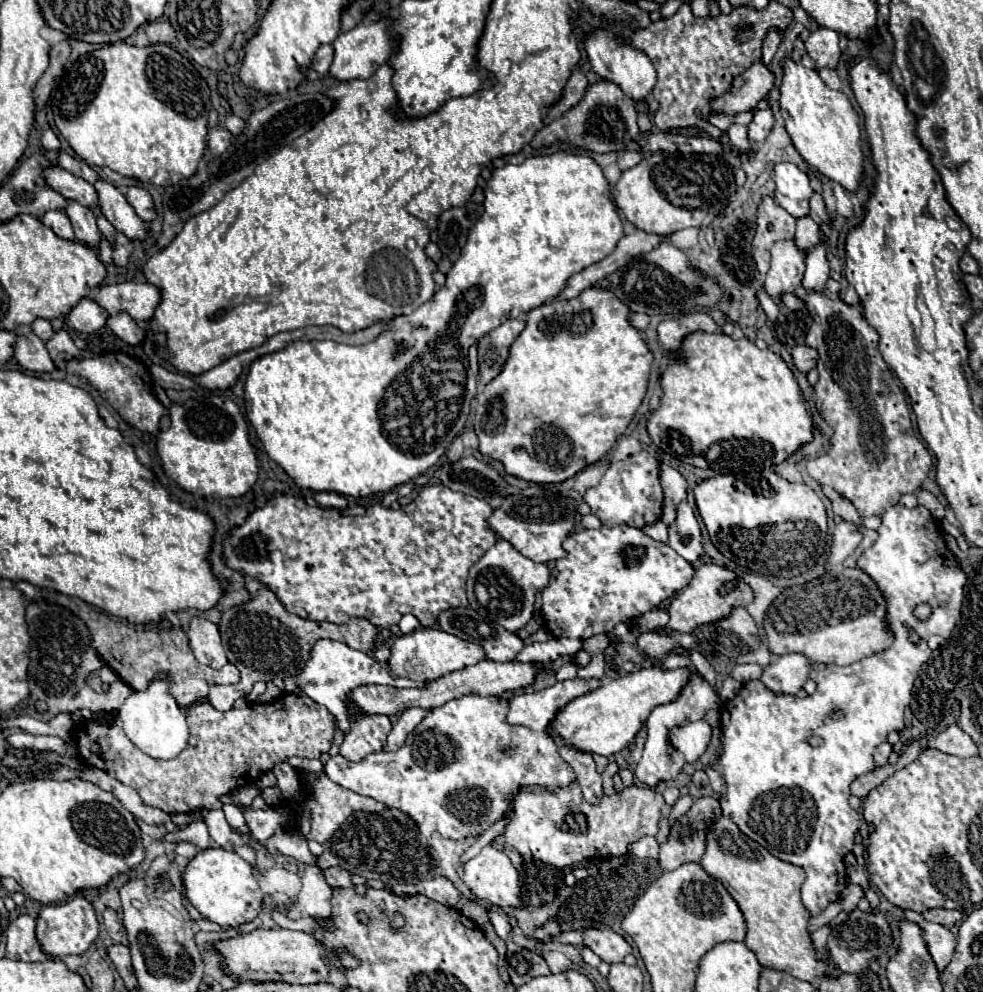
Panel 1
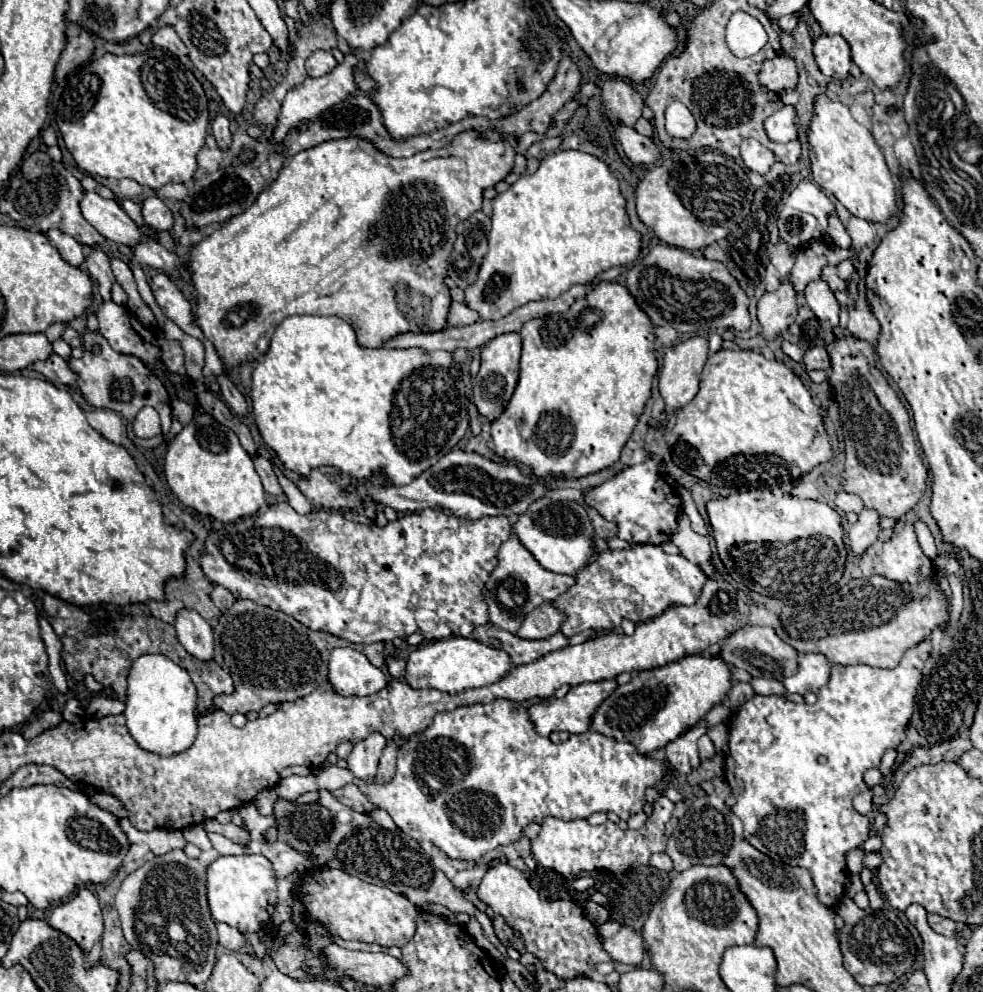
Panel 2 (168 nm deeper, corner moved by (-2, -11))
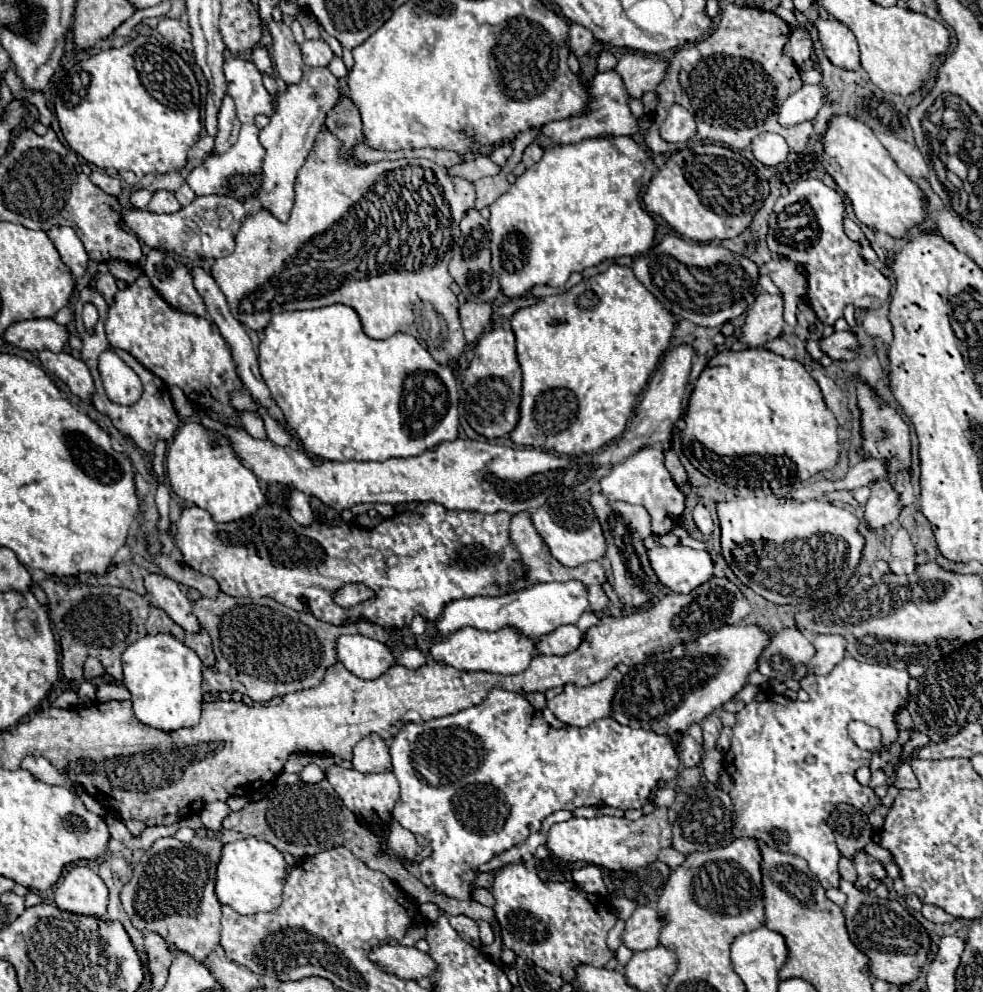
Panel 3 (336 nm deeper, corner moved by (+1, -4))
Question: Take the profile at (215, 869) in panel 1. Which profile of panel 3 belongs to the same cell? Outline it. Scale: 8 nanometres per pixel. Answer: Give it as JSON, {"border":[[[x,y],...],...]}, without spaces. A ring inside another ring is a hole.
{"border":[[[247,837],[223,847],[223,857],[217,865],[217,887],[215,893],[223,905],[231,905],[241,915],[253,915],[261,911],[273,911],[281,905],[283,885],[287,877],[287,863],[283,853],[271,843]]]}

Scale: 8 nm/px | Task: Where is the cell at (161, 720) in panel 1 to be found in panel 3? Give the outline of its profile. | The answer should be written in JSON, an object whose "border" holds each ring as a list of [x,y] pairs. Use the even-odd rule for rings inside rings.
{"border":[[[169,633],[145,635],[137,643],[123,651],[123,675],[125,685],[131,691],[135,717],[163,731],[175,731],[181,727],[193,727],[201,715],[201,669],[203,663],[193,649],[177,641]]]}

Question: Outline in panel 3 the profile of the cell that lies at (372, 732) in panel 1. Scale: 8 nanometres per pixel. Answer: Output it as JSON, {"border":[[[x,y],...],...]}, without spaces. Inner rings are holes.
{"border":[[[371,733],[369,737],[361,739],[353,751],[353,767],[361,773],[385,773],[391,771],[391,757],[385,741]]]}

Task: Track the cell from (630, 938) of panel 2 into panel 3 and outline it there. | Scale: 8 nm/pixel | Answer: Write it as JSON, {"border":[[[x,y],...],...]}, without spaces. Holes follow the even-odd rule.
{"border":[[[643,905],[637,907],[631,919],[627,919],[625,931],[623,931],[623,943],[633,951],[645,951],[659,945],[659,933],[665,925],[665,919],[659,917],[659,911],[655,907]]]}

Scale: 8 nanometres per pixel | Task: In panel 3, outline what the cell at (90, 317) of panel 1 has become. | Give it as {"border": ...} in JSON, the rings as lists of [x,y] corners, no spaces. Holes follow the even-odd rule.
{"border":[[[145,273],[127,289],[117,291],[115,303],[109,307],[105,331],[111,347],[131,353],[169,387],[179,387],[197,409],[211,409],[225,417],[239,415],[229,395],[233,391],[243,391],[243,383],[237,375],[231,349],[217,325],[205,317],[173,309],[157,289],[153,289]]]}

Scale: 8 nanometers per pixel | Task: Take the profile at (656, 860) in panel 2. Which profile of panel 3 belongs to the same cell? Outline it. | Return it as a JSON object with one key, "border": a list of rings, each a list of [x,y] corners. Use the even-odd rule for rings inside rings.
{"border":[[[669,847],[669,849],[661,849],[661,851],[659,851],[659,861],[667,863],[671,869],[677,869],[679,865],[683,865],[685,855],[683,855],[683,853],[679,853],[677,849]]]}

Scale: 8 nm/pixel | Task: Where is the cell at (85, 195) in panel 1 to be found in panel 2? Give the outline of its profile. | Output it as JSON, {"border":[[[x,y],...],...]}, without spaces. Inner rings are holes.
{"border":[[[84,192],[84,198],[80,200],[82,216],[108,240],[122,242],[122,244],[134,244],[140,240],[140,236],[154,238],[154,230],[144,226],[138,228],[118,206],[116,200],[106,200],[98,196],[96,192]]]}

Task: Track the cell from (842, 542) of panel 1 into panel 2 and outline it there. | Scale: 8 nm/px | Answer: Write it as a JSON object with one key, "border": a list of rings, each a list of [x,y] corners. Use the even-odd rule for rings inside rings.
{"border":[[[864,508],[858,516],[858,522],[850,528],[848,540],[850,540],[850,550],[856,558],[860,558],[864,554],[864,550],[876,542],[878,532],[880,532],[878,522],[880,522],[878,514],[874,510]]]}

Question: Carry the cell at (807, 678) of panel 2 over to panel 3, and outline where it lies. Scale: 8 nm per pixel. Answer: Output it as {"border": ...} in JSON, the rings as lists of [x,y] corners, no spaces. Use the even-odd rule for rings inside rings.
{"border":[[[817,635],[813,645],[817,649],[809,663],[809,673],[813,675],[827,675],[845,657],[845,637],[841,635]]]}

